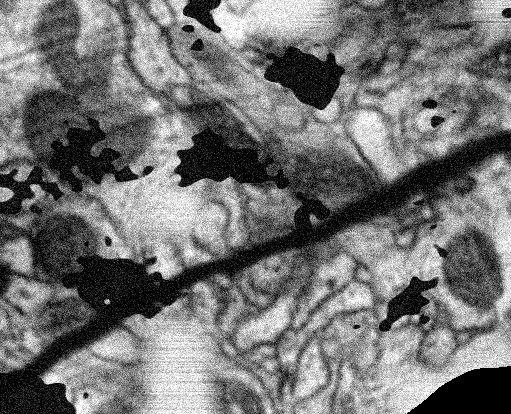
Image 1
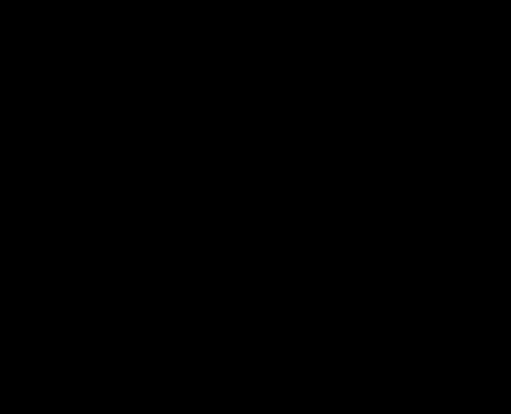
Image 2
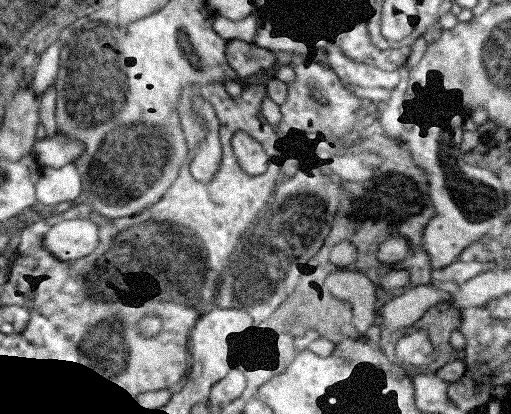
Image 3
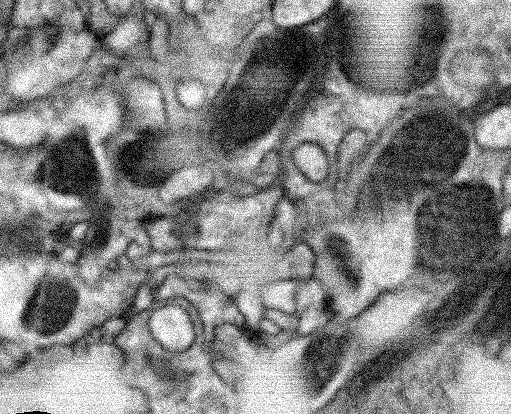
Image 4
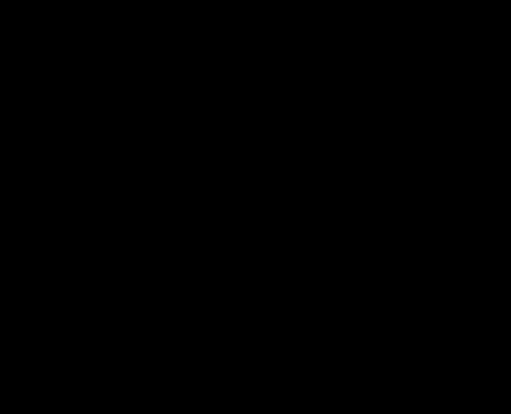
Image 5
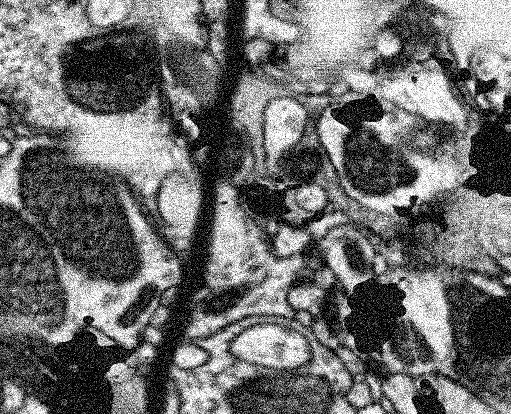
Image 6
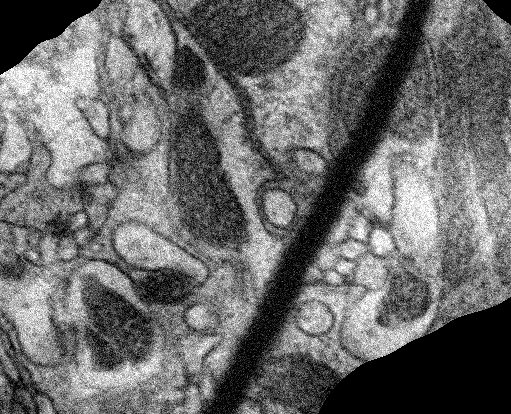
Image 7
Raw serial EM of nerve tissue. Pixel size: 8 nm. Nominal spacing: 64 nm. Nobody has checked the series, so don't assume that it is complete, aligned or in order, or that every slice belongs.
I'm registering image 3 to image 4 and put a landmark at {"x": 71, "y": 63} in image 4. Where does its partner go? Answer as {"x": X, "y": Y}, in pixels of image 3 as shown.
{"x": 486, "y": 277}

